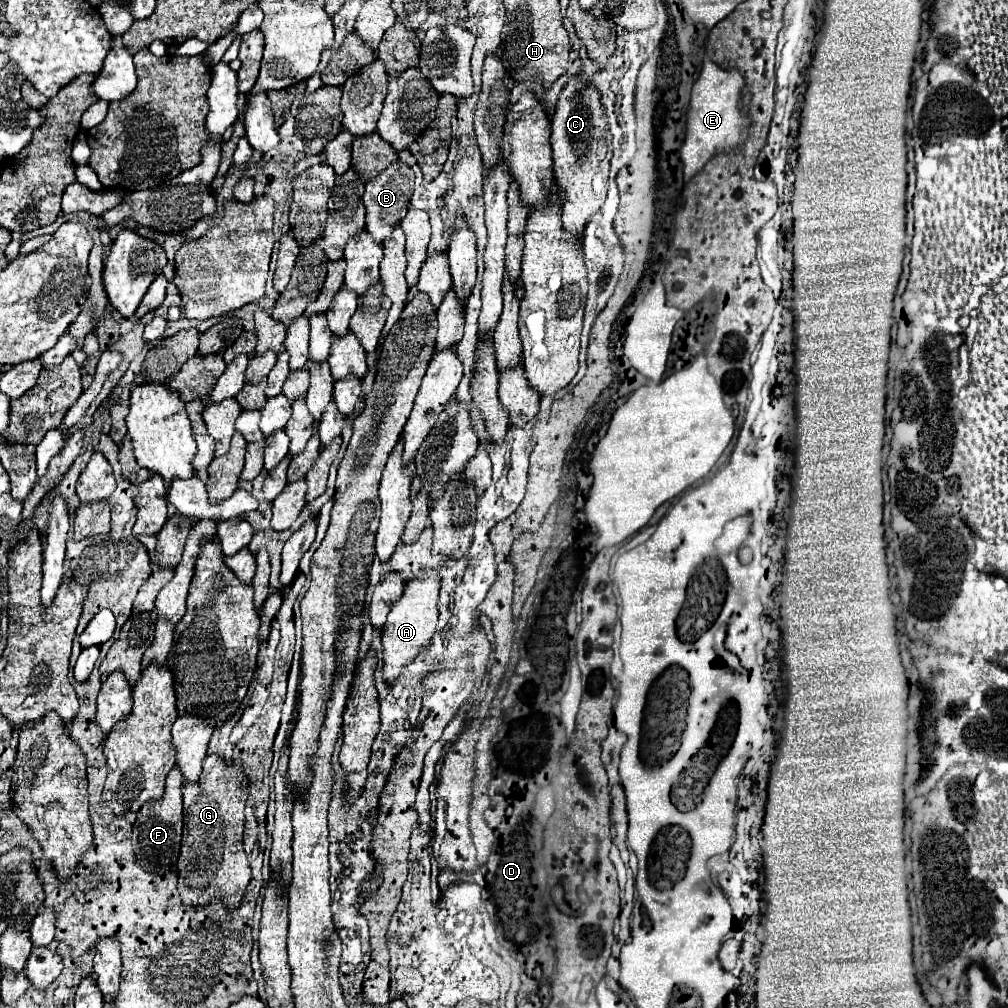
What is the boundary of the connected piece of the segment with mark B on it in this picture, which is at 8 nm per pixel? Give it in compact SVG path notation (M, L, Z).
M402 160L392 162L382 174L366 182L366 192L364 192L366 230L372 234L372 238L376 238L376 242L384 242L392 234L394 226L398 226L400 220L406 216L412 192L414 192L414 172Z

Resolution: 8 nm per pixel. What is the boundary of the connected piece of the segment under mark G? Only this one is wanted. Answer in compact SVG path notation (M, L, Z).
M218 754L204 758L204 770L196 784L184 782L184 836L178 858L178 890L184 906L204 906L220 898L224 906L236 908L250 882L250 866L242 848L244 834L244 802L248 798L248 778L242 762L226 762Z

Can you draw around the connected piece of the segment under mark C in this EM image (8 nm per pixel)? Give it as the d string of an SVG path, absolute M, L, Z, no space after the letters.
M578 76L568 78L564 84L556 112L552 118L552 150L554 150L554 176L556 184L564 194L562 222L564 228L572 234L582 234L592 214L606 200L608 192L608 174L612 158L612 136L608 132L606 110L600 102L600 90L588 86L590 82Z

